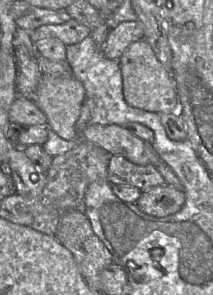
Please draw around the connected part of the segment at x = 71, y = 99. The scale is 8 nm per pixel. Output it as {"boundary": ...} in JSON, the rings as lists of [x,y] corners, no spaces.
{"boundary":[[[43,74],[33,101],[46,114],[49,128],[60,137],[73,140],[79,138],[76,122],[85,98],[84,86],[74,76]]]}

